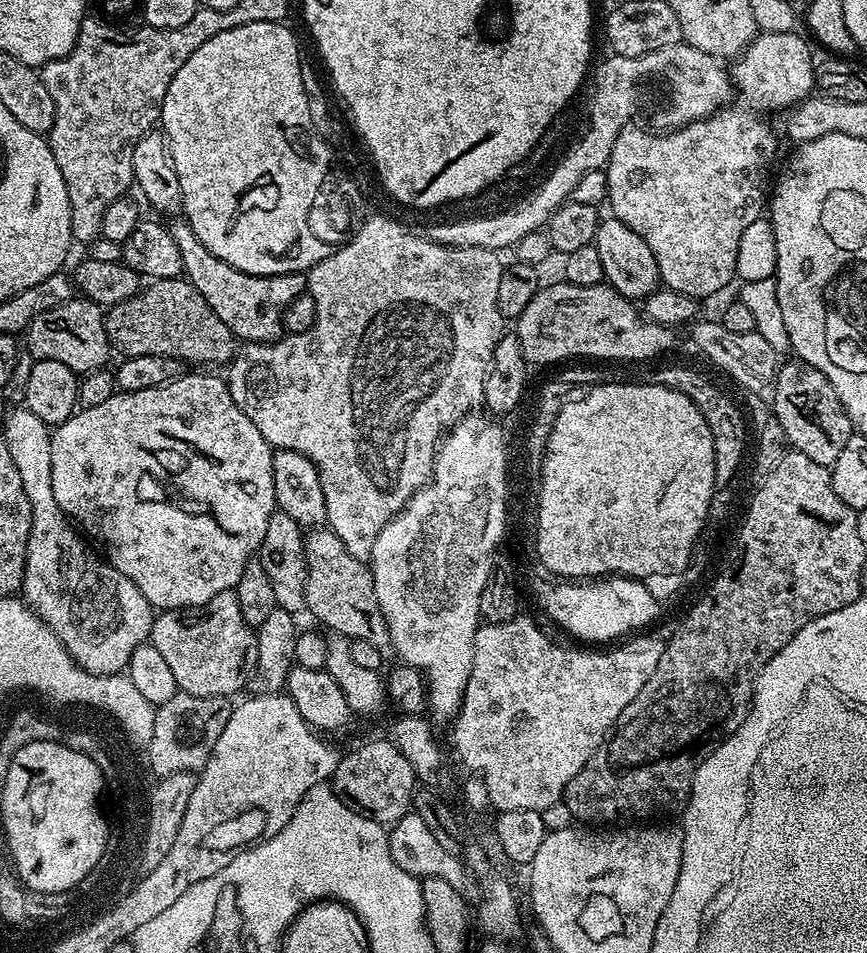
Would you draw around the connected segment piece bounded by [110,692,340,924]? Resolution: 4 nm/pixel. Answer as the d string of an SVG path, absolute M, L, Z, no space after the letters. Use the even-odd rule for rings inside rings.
M280 692L255 695L233 707L226 722L226 730L218 734L218 742L214 742L210 758L195 777L182 826L178 826L178 838L174 838L170 854L162 858L161 869L153 872L144 883L140 883L136 892L132 892L130 910L128 902L124 900L124 904L120 904L120 908L116 908L116 914L112 914L110 918L136 918L136 922L150 924L162 914L162 910L175 908L176 903L183 900L184 895L195 884L199 884L202 878L216 876L218 870L229 867L241 850L259 840L268 840L274 833L284 829L309 789L331 779L337 769L339 751L328 746L323 741L325 739L309 727L294 706L293 700Z

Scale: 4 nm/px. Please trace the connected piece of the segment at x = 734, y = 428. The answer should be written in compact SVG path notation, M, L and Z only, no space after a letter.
M660 368L656 372L654 380L657 384L686 394L686 398L690 398L694 402L694 406L698 406L698 410L706 418L714 438L714 470L717 485L731 485L732 482L728 476L733 480L737 479L737 475L732 473L732 468L739 472L742 468L736 460L739 460L741 464L744 464L746 460L746 452L741 450L740 440L746 444L750 440L750 432L744 429L744 420L740 417L735 402L722 389L715 388L696 368Z

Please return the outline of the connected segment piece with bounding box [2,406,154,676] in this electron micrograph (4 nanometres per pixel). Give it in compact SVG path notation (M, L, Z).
M12 406L7 410L9 412L4 416L2 439L6 442L6 450L10 450L10 458L14 458L14 466L18 466L18 475L22 477L22 486L26 490L26 498L30 498L32 511L22 599L39 620L64 643L66 650L74 658L76 667L99 676L123 673L134 650L138 650L138 646L142 646L151 637L154 609L140 593L138 586L130 582L130 578L123 576L107 559L88 552L87 546L80 541L81 533L54 499L54 486L50 482L50 425L42 422L42 418L35 414L30 414L30 410L23 406Z

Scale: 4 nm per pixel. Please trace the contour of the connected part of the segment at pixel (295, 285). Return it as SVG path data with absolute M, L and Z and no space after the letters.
M176 222L171 225L174 242L182 250L184 263L183 275L189 284L206 298L210 310L230 326L232 335L237 341L249 344L270 344L280 339L284 329L284 312L295 299L306 292L306 276L303 272L291 272L281 276L255 276L242 270L234 270L230 262L214 258L194 234L187 222Z

